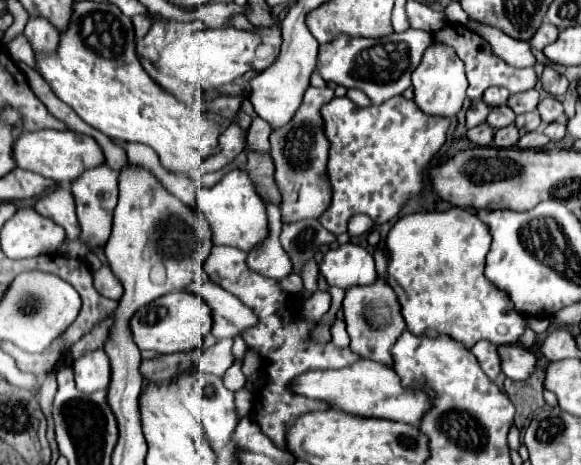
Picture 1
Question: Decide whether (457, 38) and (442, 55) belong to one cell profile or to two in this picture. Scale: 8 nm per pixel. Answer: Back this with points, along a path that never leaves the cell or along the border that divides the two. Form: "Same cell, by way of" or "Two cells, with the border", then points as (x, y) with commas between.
Two cells, with the border (433, 41), (452, 47), (453, 51), (456, 51), (460, 60), (465, 64), (465, 75), (468, 79), (467, 97)

